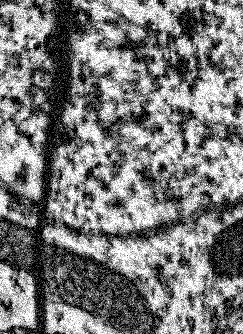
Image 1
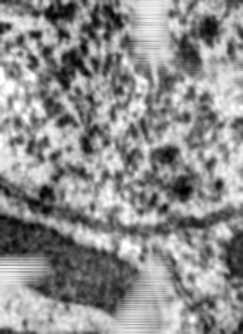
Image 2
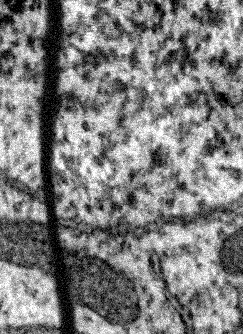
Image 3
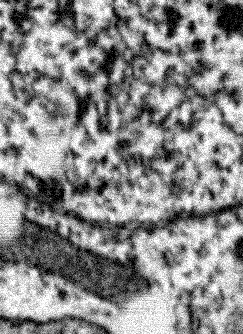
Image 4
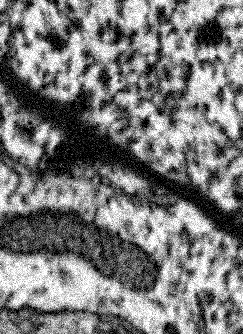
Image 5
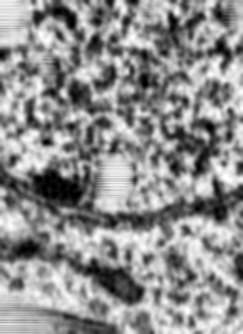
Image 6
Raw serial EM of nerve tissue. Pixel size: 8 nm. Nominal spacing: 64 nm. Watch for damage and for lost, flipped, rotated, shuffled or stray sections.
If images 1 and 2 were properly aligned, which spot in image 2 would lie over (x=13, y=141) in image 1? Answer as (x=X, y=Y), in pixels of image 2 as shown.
(x=7, y=142)

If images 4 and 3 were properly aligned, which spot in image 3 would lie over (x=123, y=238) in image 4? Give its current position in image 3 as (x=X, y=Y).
(x=110, y=240)

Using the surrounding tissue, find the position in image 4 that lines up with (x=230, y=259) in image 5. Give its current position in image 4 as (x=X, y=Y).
(x=219, y=280)

